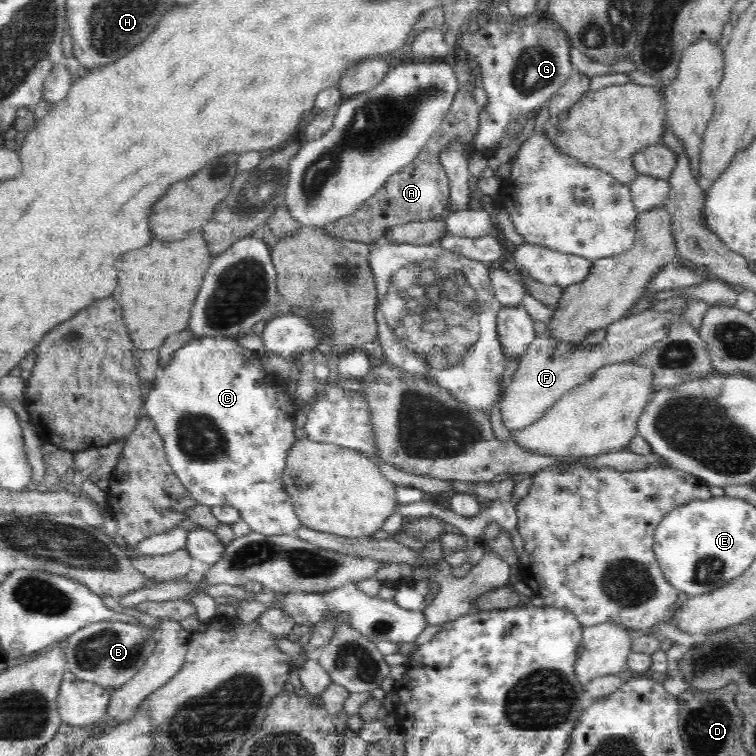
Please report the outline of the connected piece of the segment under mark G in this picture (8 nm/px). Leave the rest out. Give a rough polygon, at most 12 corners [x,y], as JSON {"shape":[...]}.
{"shape":[[490,21],[462,30],[488,103],[472,150],[539,110],[573,69],[566,31]]}

